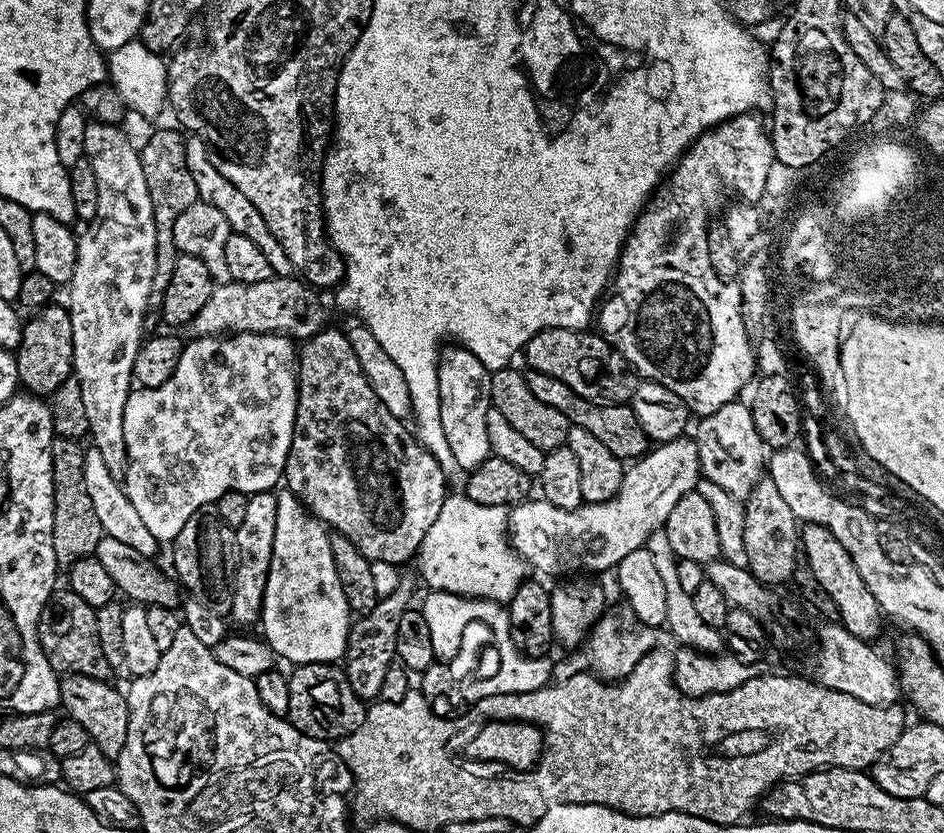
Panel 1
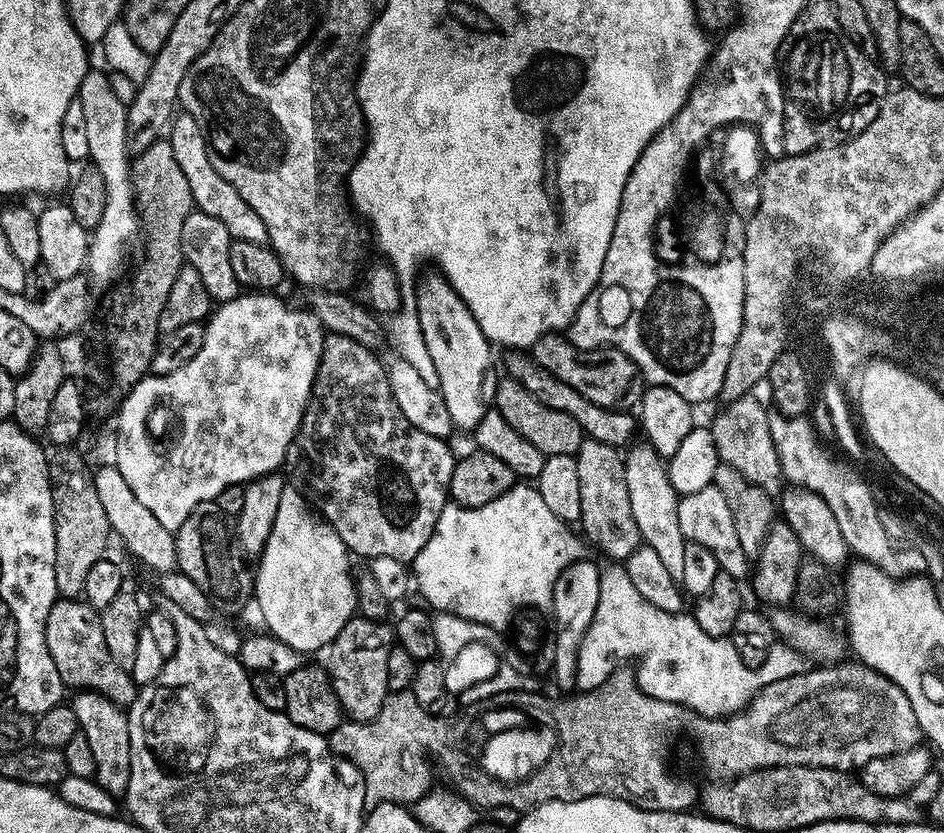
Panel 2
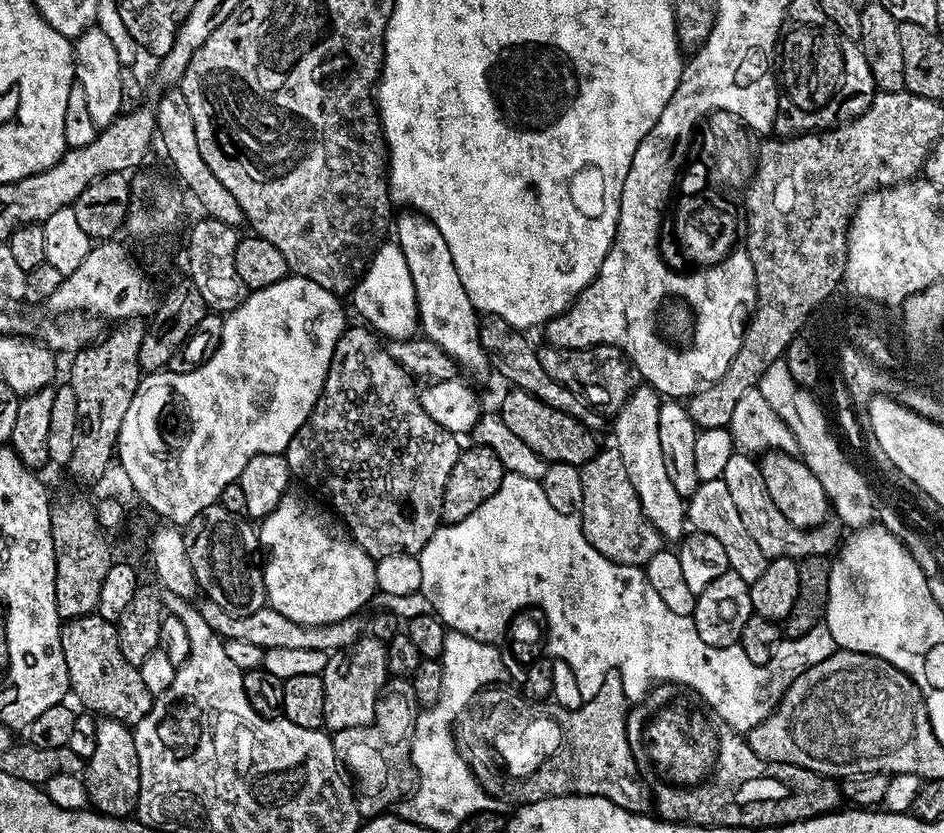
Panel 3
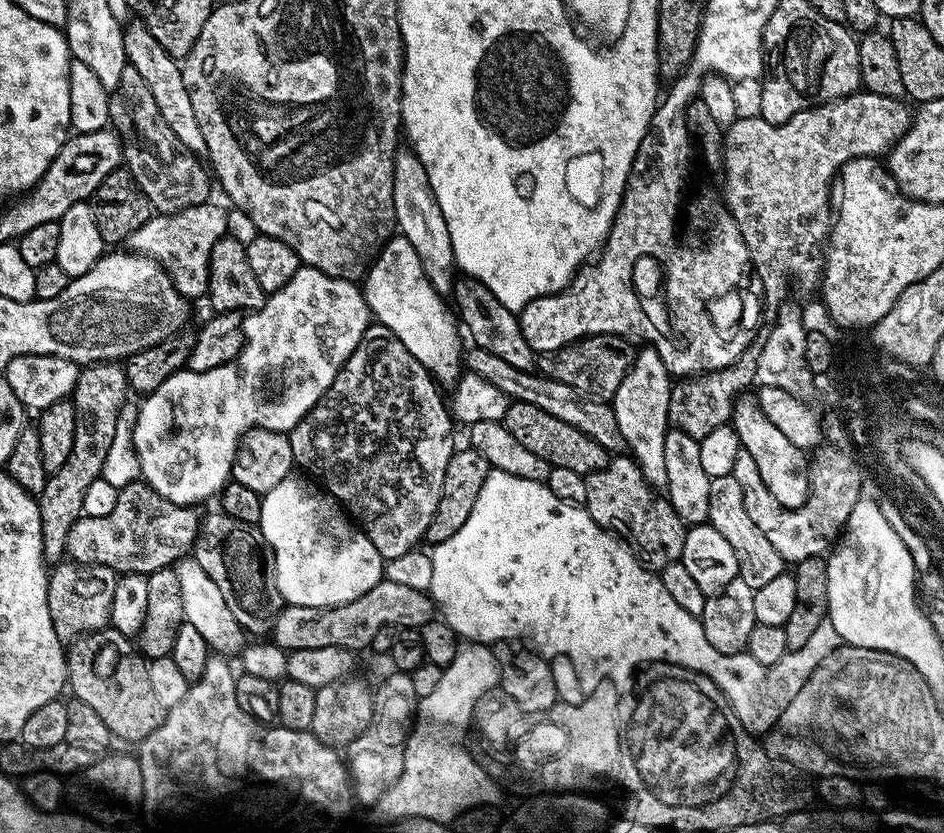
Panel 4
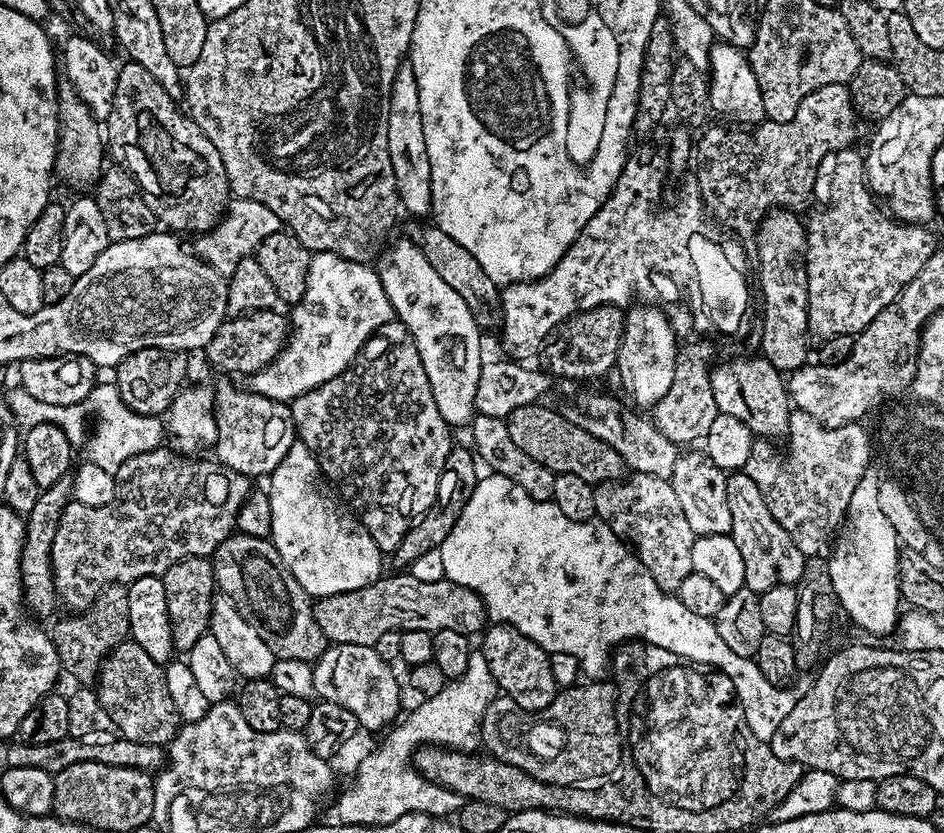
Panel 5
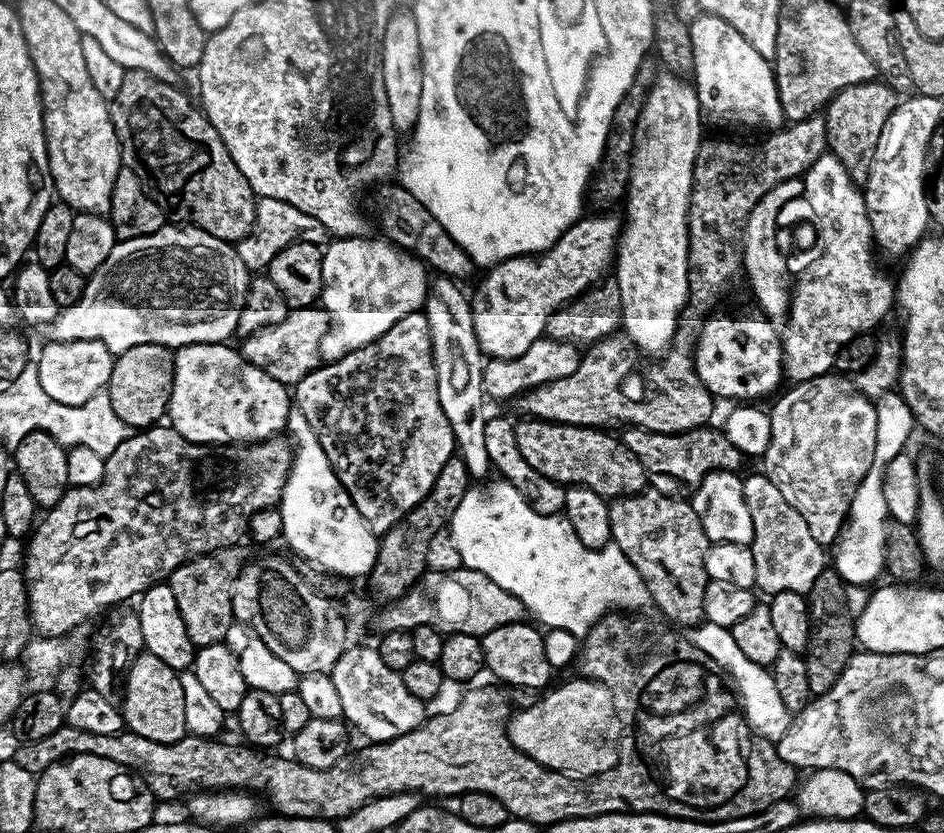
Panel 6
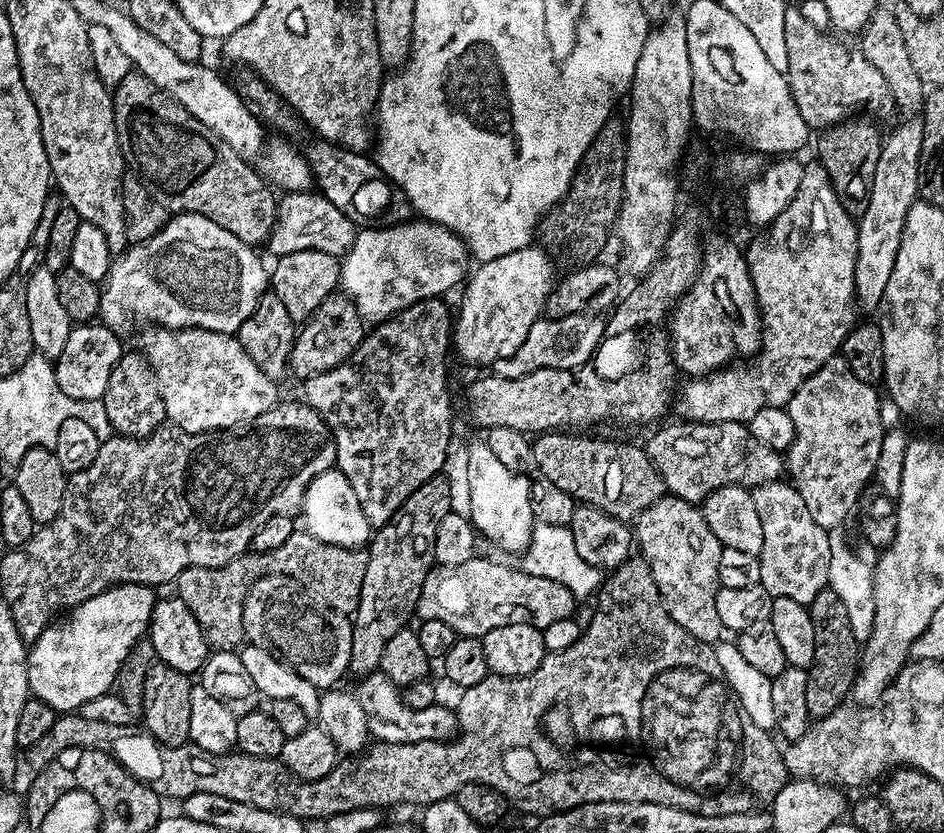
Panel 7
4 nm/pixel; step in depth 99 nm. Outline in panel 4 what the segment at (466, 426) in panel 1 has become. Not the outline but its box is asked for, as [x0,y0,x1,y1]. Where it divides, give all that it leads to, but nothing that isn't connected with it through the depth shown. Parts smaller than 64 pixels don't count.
[394,146,456,293]

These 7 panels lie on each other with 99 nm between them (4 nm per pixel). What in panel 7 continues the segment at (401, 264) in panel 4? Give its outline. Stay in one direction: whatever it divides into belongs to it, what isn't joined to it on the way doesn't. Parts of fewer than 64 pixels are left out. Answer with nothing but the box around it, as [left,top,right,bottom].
[468,442,534,553]

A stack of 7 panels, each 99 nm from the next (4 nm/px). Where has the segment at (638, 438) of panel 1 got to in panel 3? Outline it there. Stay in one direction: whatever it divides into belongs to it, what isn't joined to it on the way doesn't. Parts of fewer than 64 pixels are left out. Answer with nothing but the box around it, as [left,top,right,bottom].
[480,318,605,430]

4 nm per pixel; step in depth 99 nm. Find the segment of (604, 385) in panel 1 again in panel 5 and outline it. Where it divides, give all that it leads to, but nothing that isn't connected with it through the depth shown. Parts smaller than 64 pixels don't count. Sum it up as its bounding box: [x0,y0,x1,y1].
[543,305,625,380]

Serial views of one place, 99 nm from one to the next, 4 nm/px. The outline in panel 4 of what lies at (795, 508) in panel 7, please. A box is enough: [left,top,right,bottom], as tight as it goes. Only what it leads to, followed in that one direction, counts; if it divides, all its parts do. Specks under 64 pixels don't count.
[707,476,790,590]

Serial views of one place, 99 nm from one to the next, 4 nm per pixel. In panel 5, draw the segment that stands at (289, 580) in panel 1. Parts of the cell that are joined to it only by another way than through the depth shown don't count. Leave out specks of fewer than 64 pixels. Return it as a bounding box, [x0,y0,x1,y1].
[267,442,381,596]

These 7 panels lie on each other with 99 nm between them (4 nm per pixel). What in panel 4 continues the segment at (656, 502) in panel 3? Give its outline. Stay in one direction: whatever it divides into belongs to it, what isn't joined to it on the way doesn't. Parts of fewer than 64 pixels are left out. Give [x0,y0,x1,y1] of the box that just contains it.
[610,347,674,490]

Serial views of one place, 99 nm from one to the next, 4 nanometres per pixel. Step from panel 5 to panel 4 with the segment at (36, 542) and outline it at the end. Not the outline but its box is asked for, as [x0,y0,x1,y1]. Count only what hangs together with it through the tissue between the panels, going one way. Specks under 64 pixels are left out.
[40,362,129,565]

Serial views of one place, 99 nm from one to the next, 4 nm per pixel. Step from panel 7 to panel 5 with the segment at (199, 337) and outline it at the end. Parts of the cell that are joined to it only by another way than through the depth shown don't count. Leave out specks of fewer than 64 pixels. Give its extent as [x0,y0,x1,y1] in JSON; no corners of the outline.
[214,388,297,478]

